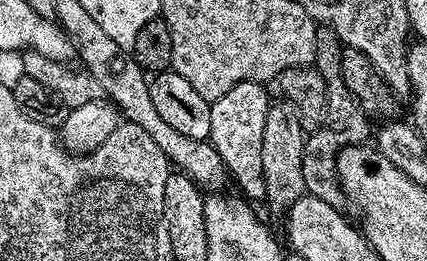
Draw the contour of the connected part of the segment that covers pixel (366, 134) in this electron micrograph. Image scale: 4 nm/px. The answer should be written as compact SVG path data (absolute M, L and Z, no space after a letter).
M316 26L313 66L317 73L321 73L325 81L325 109L323 122L306 136L301 157L301 174L305 177L306 194L337 208L342 208L345 203L343 186L339 184L337 173L337 157L347 147L366 144L367 138L370 140L373 135L372 120L359 106L357 100L351 96L349 89L345 89L345 77L341 77L343 48L343 42L337 37L332 27Z

